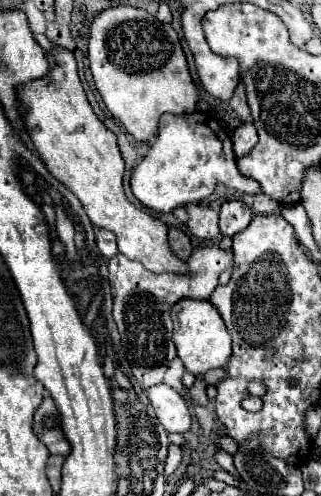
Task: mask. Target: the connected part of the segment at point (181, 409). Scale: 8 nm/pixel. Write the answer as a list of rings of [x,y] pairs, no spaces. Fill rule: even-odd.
[[[165,383],[149,389],[149,401],[157,413],[157,419],[169,433],[185,433],[191,427],[191,413],[185,399]]]

